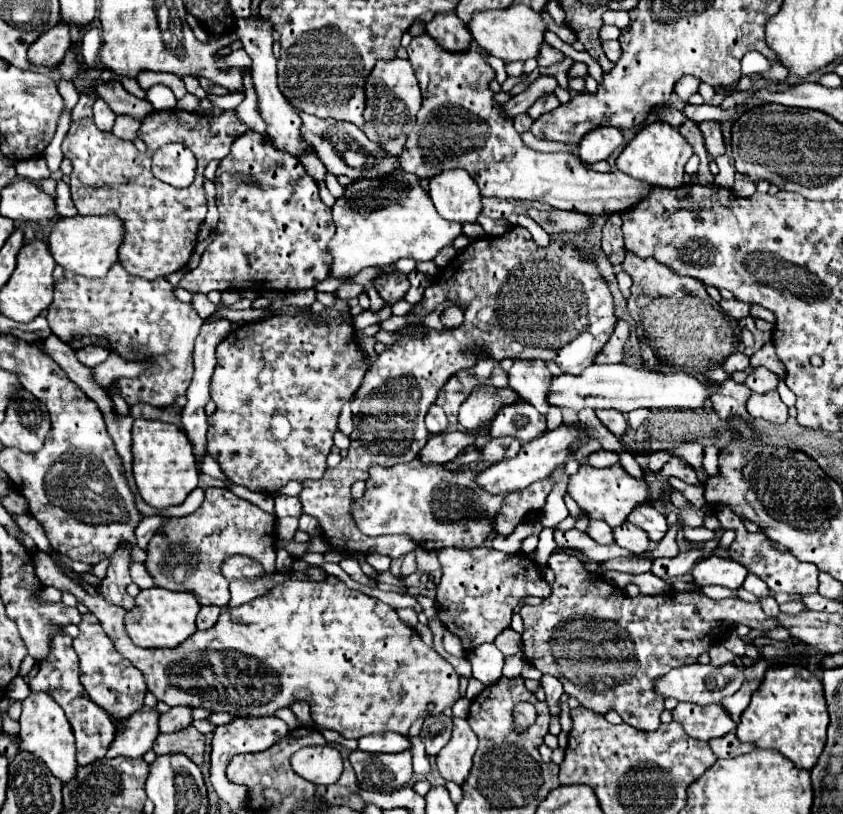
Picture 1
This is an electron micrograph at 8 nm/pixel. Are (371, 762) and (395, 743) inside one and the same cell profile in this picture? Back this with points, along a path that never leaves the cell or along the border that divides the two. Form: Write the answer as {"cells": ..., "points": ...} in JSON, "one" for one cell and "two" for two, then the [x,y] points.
{"cells":"two","points":[[358,750],[366,751],[369,753],[395,754],[400,753],[401,751],[405,751],[405,749],[411,747]]}

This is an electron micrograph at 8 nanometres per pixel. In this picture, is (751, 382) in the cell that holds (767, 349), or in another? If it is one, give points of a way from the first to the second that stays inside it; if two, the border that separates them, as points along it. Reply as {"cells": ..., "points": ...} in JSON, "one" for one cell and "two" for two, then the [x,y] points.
{"cells":"two","points":[[755,367],[765,366],[767,369],[770,369],[773,373],[776,373],[781,378]]}

